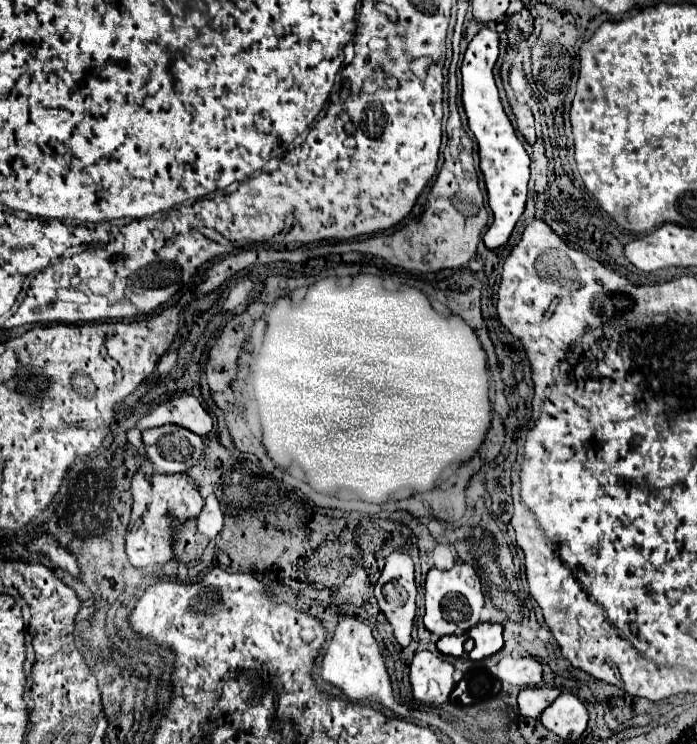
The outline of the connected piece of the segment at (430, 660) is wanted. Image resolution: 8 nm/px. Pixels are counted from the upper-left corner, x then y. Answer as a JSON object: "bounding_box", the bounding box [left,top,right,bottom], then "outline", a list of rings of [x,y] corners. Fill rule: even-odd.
{"bounding_box":[409,651,455,703],"outline":[[[417,651],[411,661],[411,667],[409,667],[409,681],[413,687],[413,697],[417,701],[445,703],[453,691],[453,685],[455,685],[453,665],[435,653]],[[431,681],[437,683],[439,695],[427,695]]]}

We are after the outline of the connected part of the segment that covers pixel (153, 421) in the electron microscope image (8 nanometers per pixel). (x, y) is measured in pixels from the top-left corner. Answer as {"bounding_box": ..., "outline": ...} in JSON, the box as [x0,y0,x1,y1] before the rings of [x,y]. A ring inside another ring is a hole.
{"bounding_box":[137,395,213,437],"outline":[[[181,395],[173,397],[161,405],[157,405],[151,413],[141,417],[137,421],[137,427],[151,429],[151,427],[161,427],[161,425],[179,425],[185,427],[201,437],[205,437],[213,429],[213,419],[207,415],[203,405],[199,403],[197,397],[193,395]]]}

